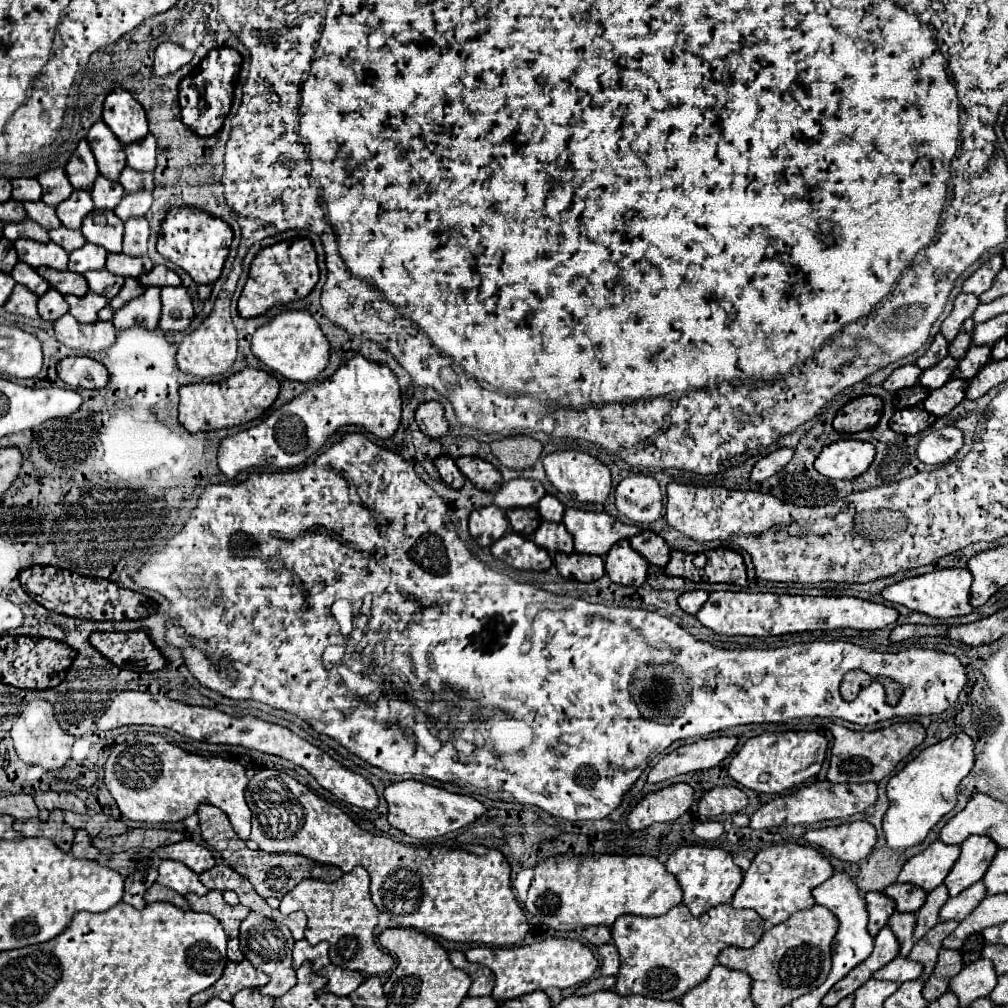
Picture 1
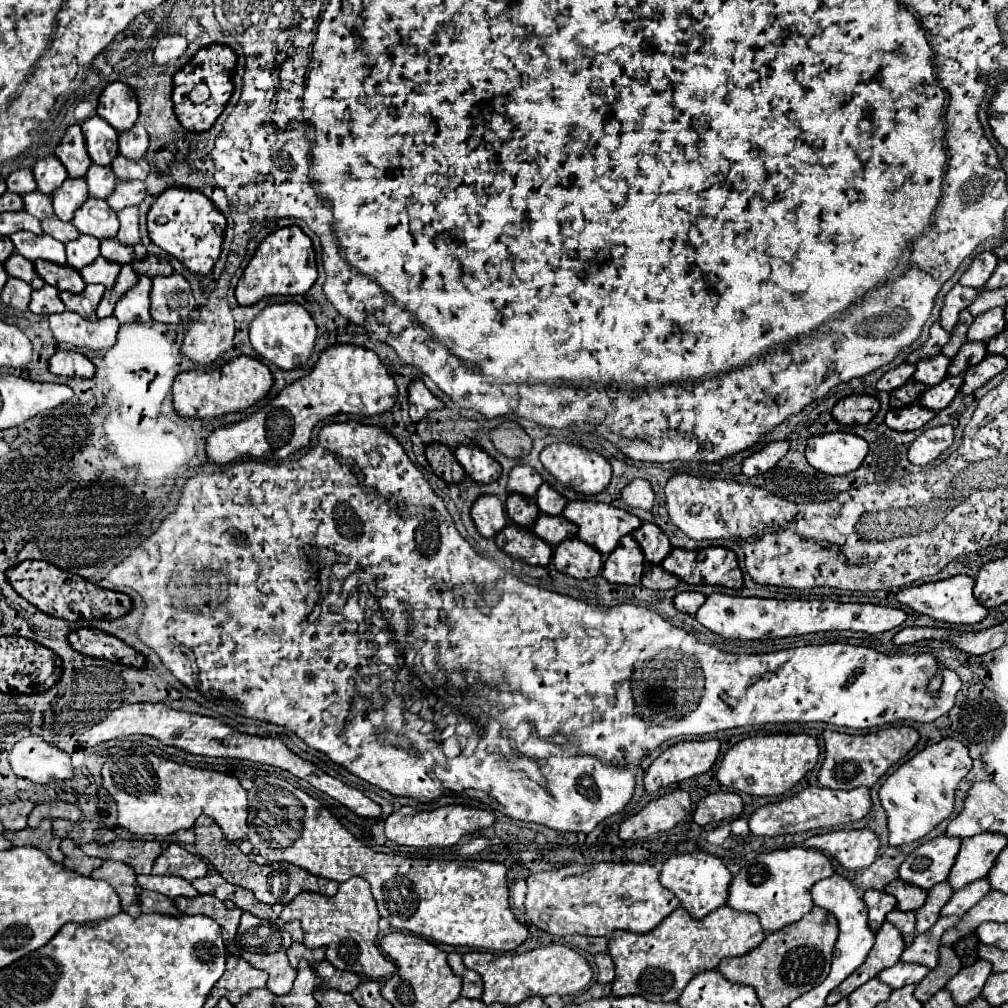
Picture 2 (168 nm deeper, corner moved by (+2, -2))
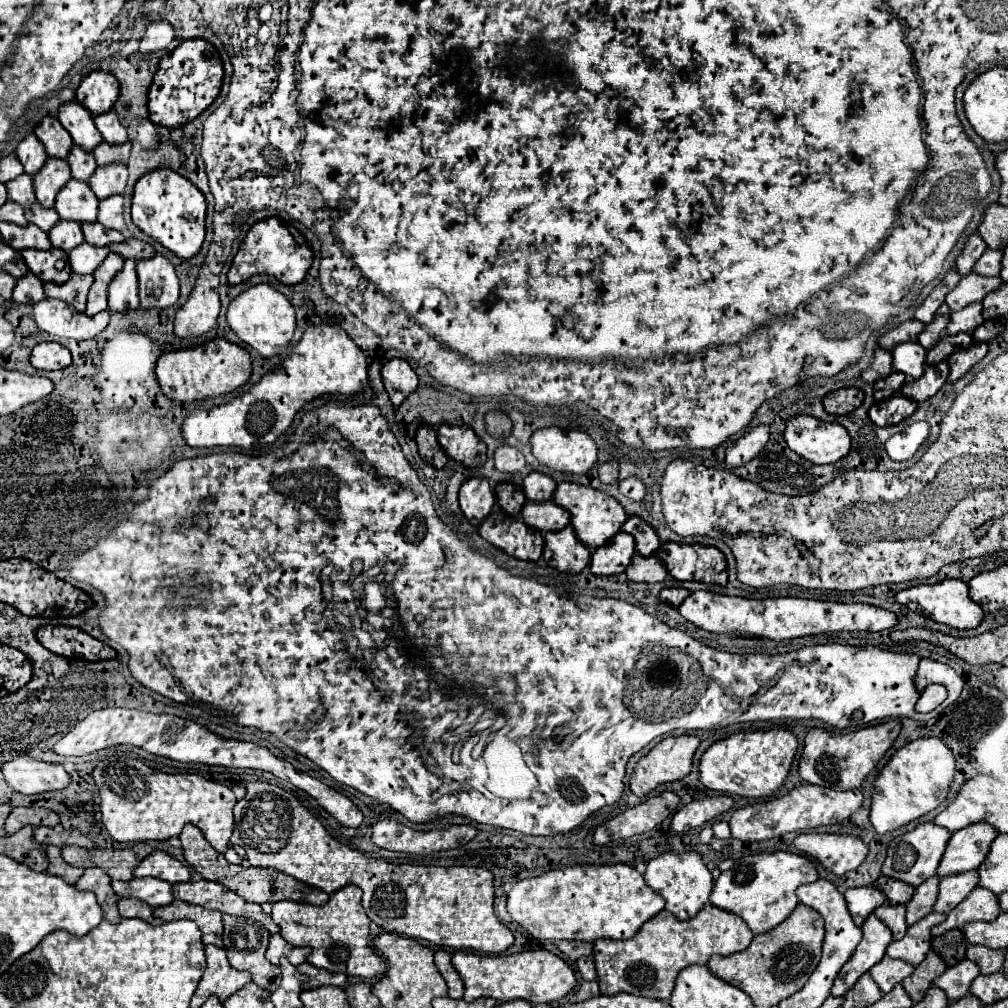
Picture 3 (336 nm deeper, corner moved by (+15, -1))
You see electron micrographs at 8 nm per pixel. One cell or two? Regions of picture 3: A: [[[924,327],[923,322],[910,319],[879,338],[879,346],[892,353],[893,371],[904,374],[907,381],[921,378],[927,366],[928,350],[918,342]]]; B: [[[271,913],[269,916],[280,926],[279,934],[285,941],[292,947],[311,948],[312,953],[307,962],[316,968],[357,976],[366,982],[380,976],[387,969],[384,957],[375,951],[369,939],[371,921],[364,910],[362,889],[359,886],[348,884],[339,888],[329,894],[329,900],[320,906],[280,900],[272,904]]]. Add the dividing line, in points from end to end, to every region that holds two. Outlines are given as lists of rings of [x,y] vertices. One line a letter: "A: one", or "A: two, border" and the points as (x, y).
A: two, border (917, 342), (904, 341), (890, 351)
B: one

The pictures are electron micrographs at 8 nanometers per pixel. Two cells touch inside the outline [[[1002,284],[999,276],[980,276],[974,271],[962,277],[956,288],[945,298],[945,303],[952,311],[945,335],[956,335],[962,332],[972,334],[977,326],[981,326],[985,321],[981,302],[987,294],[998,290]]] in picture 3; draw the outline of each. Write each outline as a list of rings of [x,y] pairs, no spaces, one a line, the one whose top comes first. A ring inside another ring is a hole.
[[[973,271],[970,275],[962,277],[956,288],[946,296],[945,303],[951,311],[957,312],[973,302],[982,302],[987,294],[998,290],[1002,284],[999,276],[980,276]]]
[[[973,302],[957,310],[957,312],[952,311],[945,335],[956,335],[962,332],[972,334],[976,330],[976,327],[981,326],[985,321],[982,315],[982,309],[981,302]]]

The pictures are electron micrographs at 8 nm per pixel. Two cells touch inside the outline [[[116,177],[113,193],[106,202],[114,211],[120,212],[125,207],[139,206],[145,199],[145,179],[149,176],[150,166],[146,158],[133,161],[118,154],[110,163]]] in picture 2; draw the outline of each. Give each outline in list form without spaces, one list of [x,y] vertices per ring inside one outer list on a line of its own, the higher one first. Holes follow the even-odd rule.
[[[118,154],[110,163],[116,180],[118,181],[142,181],[149,176],[150,166],[146,158],[133,161]]]
[[[116,180],[113,193],[109,195],[106,202],[114,211],[120,212],[122,209],[125,209],[125,207],[130,207],[132,205],[139,206],[143,199],[145,199],[145,196],[146,189],[144,182],[138,180]]]

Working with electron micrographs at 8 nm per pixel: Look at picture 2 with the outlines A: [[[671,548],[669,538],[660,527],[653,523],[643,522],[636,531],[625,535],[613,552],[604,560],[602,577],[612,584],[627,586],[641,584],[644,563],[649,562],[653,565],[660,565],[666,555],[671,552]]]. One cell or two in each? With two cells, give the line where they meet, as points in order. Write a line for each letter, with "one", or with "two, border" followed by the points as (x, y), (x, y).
A: two, border (629, 534), (635, 539), (646, 561)

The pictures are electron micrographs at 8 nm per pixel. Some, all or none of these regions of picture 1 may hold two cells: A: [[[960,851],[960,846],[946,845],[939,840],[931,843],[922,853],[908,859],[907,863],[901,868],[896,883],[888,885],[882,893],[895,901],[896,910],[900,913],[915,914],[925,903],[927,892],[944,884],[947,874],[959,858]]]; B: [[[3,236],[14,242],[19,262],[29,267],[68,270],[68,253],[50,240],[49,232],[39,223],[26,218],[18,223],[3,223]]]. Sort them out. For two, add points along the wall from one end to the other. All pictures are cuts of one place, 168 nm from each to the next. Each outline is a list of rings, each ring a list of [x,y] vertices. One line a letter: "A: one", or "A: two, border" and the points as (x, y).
A: two, border (896, 882), (908, 882), (920, 886), (926, 892)
B: two, border (49, 239), (45, 243), (26, 238), (19, 238), (13, 241)

